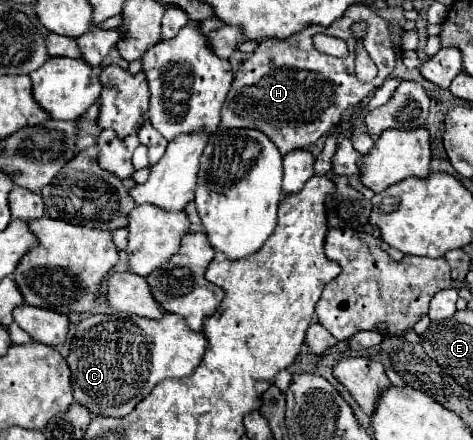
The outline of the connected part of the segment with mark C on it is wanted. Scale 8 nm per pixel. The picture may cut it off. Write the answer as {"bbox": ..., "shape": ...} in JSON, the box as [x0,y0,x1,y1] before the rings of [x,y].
{"bbox":[66,312,204,416],"shape":[[[112,312],[112,314],[94,314],[94,316],[86,316],[86,318],[82,318],[78,324],[76,324],[76,332],[74,332],[74,336],[72,336],[72,342],[70,342],[70,354],[68,354],[68,358],[66,358],[66,362],[68,362],[68,366],[70,366],[70,382],[72,382],[72,390],[74,390],[74,400],[78,402],[78,404],[82,404],[84,408],[88,408],[92,414],[96,414],[96,416],[126,416],[126,414],[130,414],[134,408],[136,408],[136,404],[144,398],[144,396],[148,396],[150,392],[152,392],[152,388],[158,384],[158,382],[162,382],[162,380],[166,380],[166,378],[184,378],[184,376],[188,376],[188,374],[192,374],[192,370],[200,364],[198,360],[204,356],[204,336],[200,334],[200,332],[192,332],[192,330],[188,330],[188,324],[180,318],[180,316],[176,316],[176,314],[164,314],[162,318],[158,318],[158,320],[150,320],[150,318],[142,318],[142,316],[134,316],[134,314],[124,314],[124,312]]]}

